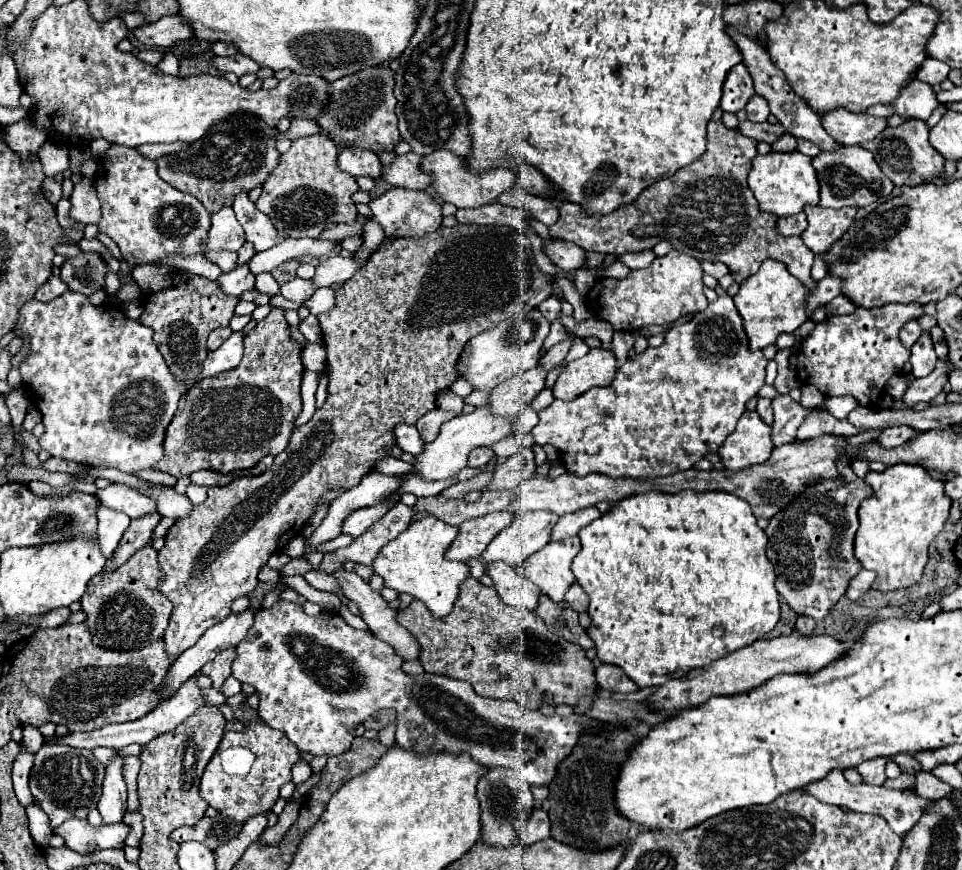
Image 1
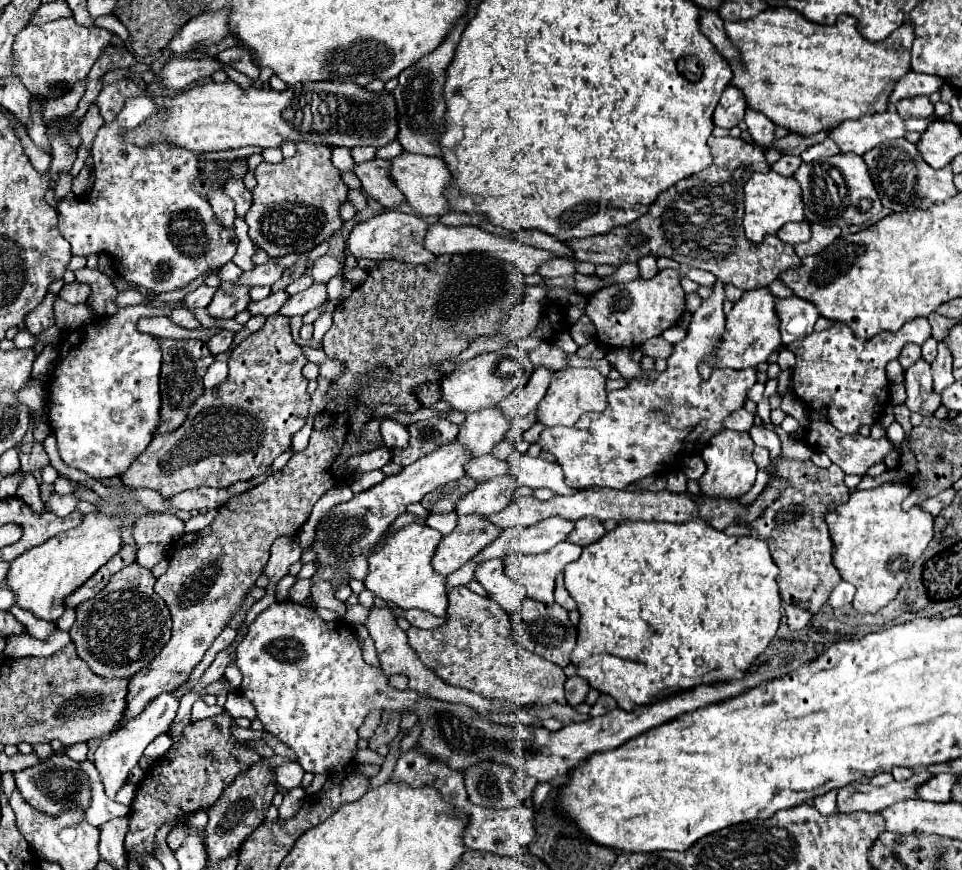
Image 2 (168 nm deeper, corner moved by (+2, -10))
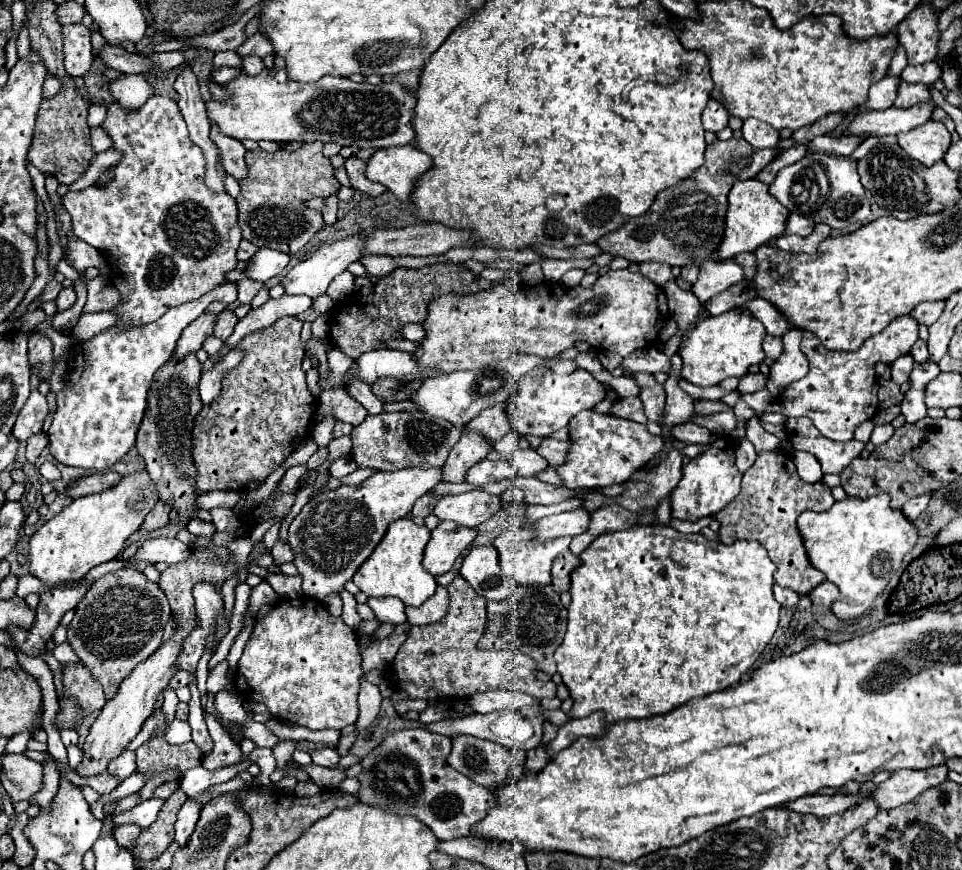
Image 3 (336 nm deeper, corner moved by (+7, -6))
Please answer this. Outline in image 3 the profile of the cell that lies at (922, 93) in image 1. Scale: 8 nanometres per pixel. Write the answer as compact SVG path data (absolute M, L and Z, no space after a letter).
M901 82L901 88L897 88L897 100L893 102L893 106L897 108L909 108L917 102L929 102L929 90L925 84L909 84L909 82Z

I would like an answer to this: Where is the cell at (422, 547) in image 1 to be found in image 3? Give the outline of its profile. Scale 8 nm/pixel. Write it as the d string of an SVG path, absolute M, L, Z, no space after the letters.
M399 518L389 524L383 540L377 544L373 554L361 564L361 568L353 576L353 584L365 596L397 596L405 606L421 606L429 596L435 594L437 582L435 578L423 570L423 548L431 538L429 528L417 526L409 518Z

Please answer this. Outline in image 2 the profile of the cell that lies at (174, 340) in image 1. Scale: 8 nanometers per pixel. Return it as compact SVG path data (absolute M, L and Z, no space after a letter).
M156 338L162 350L162 372L160 372L160 394L162 394L162 410L160 410L160 426L156 434L170 432L178 428L192 402L202 394L202 378L208 370L208 366L214 362L214 356L210 354L208 346L200 340L172 340L172 338Z

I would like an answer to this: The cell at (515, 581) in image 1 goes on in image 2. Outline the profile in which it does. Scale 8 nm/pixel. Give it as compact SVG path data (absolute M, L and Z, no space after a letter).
M500 558L486 560L484 564L480 564L476 570L476 580L484 586L488 598L500 604L508 614L522 610L522 604L528 598L526 590L506 576L504 560Z

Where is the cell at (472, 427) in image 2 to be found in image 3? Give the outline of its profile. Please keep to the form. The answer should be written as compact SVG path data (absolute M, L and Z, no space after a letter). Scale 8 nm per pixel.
M463 430L461 440L455 444L443 466L443 482L465 482L467 470L473 464L485 460L489 450L491 444L487 444L485 438L477 436L475 432Z

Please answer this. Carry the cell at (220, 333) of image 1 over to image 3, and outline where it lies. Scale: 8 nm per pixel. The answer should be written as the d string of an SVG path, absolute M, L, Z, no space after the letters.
M231 310L219 312L219 314L217 314L217 320L215 320L215 332L213 332L213 334L215 334L217 338L221 338L221 340L227 340L229 334L233 332L237 320L239 320L239 318L237 318L235 312L231 312Z

